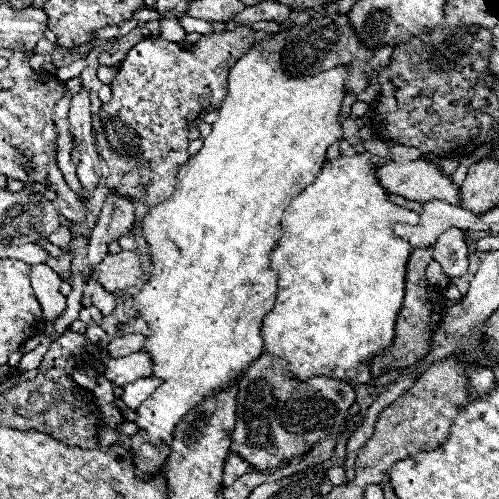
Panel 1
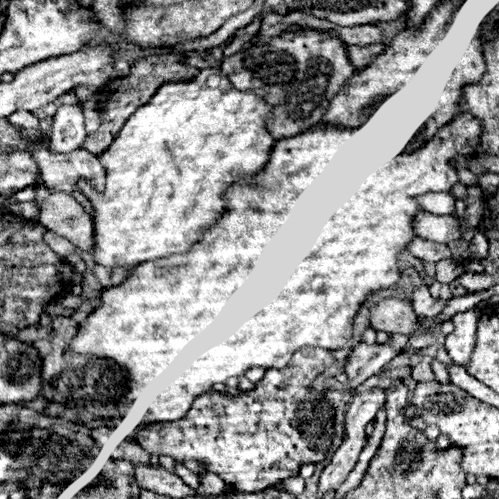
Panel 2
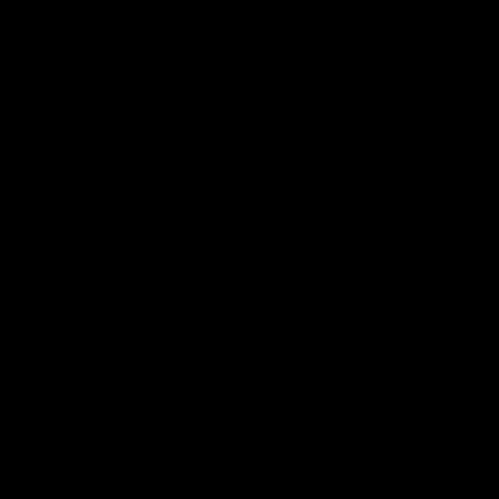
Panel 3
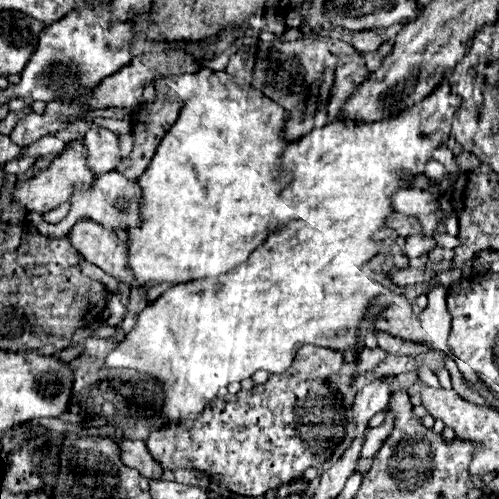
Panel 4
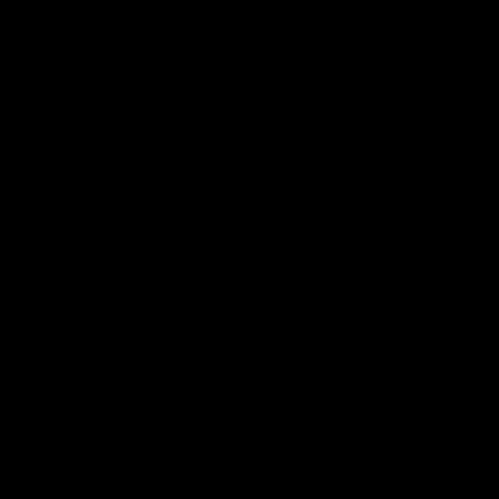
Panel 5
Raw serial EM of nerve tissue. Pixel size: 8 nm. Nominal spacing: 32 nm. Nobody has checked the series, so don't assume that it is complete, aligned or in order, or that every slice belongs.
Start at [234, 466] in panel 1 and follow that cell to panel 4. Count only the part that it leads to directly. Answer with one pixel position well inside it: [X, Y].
[373, 61]

